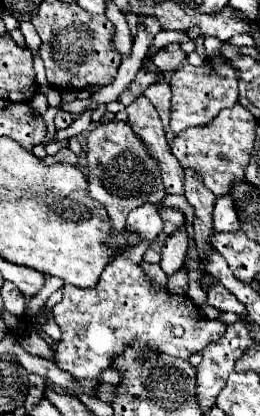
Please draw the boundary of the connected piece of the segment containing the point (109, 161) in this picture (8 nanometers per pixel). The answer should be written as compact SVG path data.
M110 120L98 124L88 140L86 140L86 160L88 160L88 190L94 200L98 200L114 226L114 230L122 230L126 224L126 216L136 206L144 202L160 204L166 196L164 184L160 182L160 170L156 170L156 162L148 158L148 150L144 150L144 142L132 134L128 122Z

